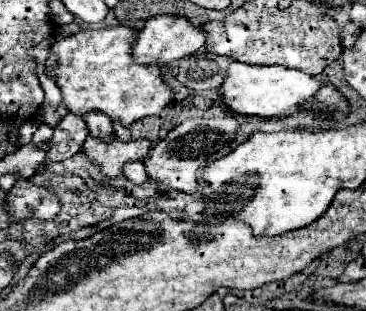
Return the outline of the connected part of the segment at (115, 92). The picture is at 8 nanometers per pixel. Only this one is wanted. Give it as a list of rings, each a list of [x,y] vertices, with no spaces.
[[[119,21],[115,27],[105,29],[81,29],[51,45],[57,55],[57,85],[61,87],[63,101],[75,115],[85,115],[91,109],[107,113],[111,119],[119,119],[125,127],[133,121],[159,115],[161,109],[173,99],[173,89],[163,81],[161,67],[157,63],[139,65],[133,57],[133,45],[137,41],[137,29]]]

